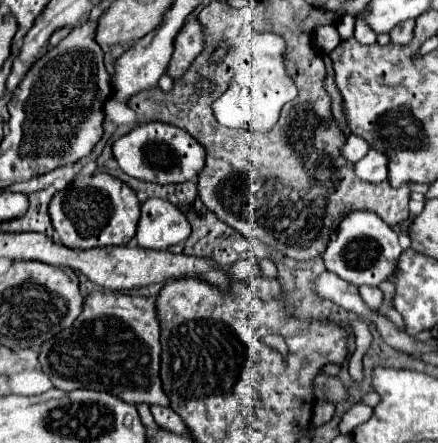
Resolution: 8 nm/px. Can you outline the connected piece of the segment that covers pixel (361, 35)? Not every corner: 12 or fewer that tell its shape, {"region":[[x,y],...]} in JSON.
{"region":[[356,22],[354,38],[360,44],[374,44],[376,34],[366,22]]}

